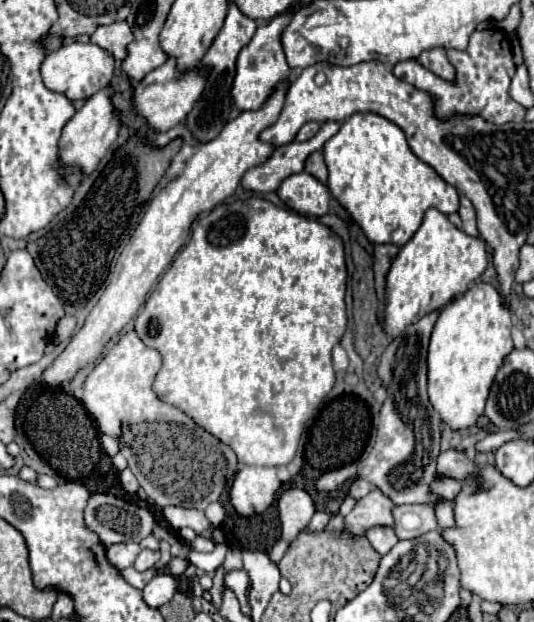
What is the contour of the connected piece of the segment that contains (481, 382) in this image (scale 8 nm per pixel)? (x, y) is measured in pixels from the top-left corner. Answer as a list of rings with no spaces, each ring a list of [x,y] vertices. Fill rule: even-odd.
[[[486,282],[474,284],[470,290],[460,294],[454,302],[442,308],[438,322],[434,324],[430,348],[428,348],[428,396],[434,406],[434,410],[440,414],[440,418],[454,430],[458,428],[470,428],[476,424],[476,418],[484,412],[484,404],[492,386],[492,380],[502,366],[502,360],[506,354],[514,350],[512,344],[512,312],[506,306],[506,300],[502,294]]]

